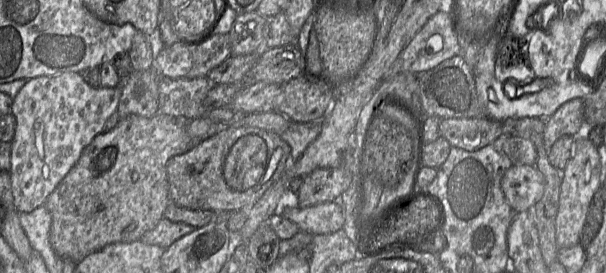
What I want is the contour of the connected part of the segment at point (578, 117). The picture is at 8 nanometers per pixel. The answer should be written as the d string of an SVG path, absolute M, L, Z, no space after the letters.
M574 98L562 104L546 121L543 132L546 149L563 135L575 135L584 121L584 103L581 98Z

